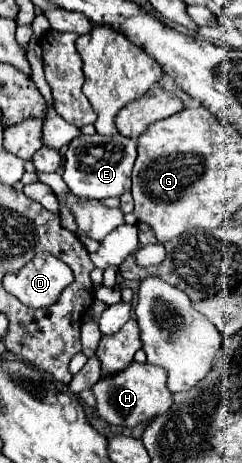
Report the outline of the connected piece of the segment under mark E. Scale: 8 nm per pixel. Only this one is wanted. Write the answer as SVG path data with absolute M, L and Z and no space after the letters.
M79 135L71 141L65 153L63 181L77 197L89 199L105 199L105 197L121 197L131 189L131 173L137 157L137 143L123 135Z

